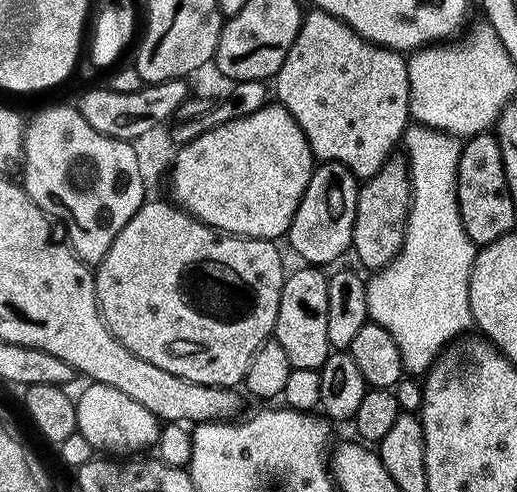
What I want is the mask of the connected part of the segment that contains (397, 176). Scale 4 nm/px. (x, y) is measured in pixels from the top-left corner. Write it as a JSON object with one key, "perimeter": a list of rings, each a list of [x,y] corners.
{"perimeter":[[[392,155],[381,171],[377,171],[377,175],[366,178],[358,188],[356,221],[353,223],[351,241],[353,253],[359,256],[364,270],[383,269],[398,256],[405,243],[412,199],[410,167],[406,156]]]}

